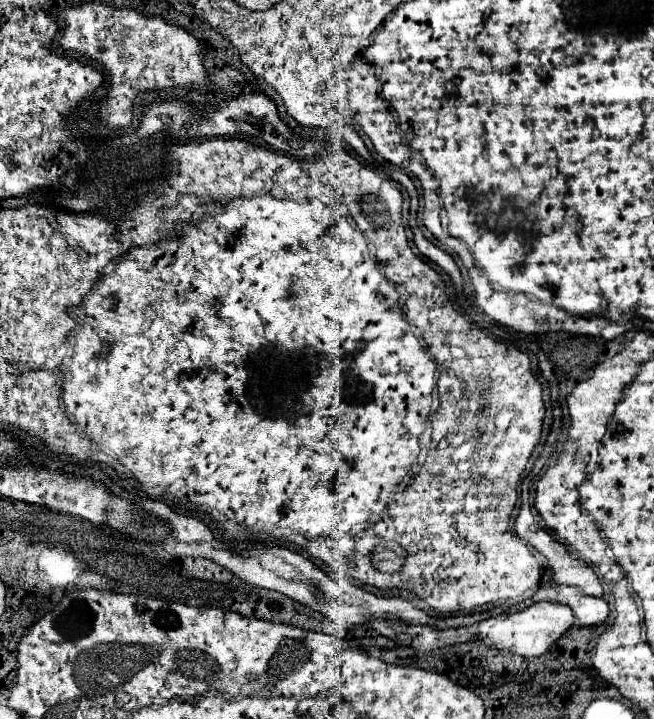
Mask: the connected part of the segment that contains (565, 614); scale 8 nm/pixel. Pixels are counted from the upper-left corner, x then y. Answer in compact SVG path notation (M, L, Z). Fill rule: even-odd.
M535 603L523 611L511 613L511 615L497 615L491 617L489 621L483 621L477 625L477 635L481 639L481 633L485 635L483 639L497 649L521 655L521 657L539 657L547 653L567 629L575 625L575 617L567 605L561 603Z

